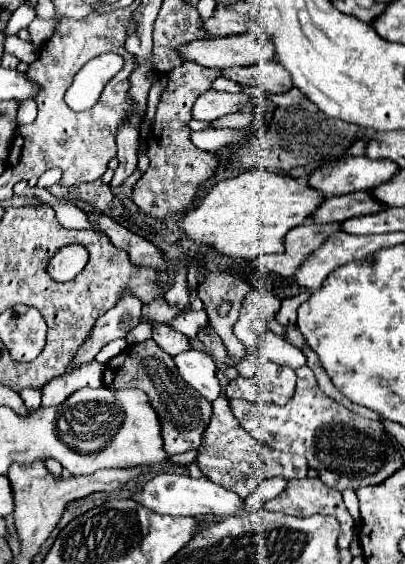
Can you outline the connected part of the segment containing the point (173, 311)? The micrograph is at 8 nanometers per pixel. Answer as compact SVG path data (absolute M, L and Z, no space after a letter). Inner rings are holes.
M154 300L152 304L146 304L142 308L142 318L148 316L150 320L156 320L156 322L162 322L162 324L170 324L180 312L186 312L188 308L180 310L176 306L170 306L166 300Z

